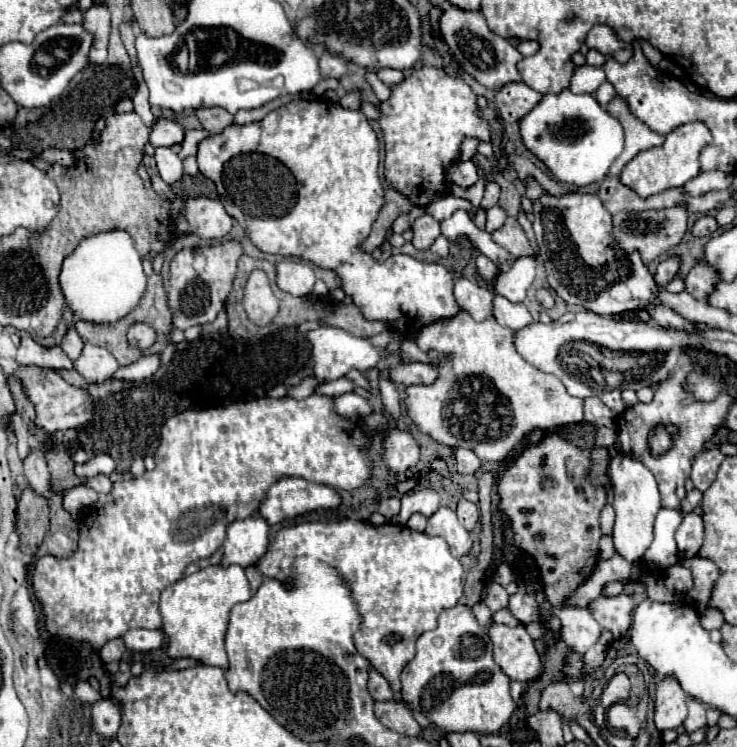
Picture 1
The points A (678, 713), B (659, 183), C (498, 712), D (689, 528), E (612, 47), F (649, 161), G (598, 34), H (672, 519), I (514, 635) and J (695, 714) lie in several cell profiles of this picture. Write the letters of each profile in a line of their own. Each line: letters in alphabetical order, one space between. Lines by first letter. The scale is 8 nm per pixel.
A
B F
C
D
E G
H
I
J

